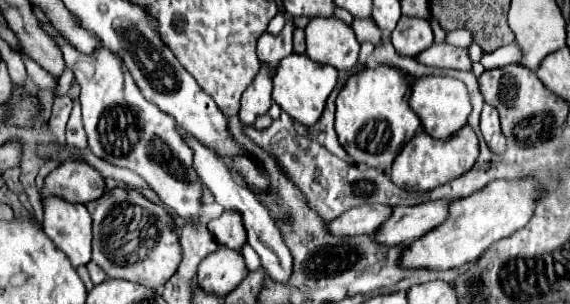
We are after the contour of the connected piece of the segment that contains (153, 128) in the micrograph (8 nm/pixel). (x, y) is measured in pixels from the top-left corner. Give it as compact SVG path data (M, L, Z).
M39 19L39 23L41 29L49 33L59 45L65 65L73 71L75 81L81 87L79 99L83 107L83 125L93 155L111 165L135 171L149 183L149 187L169 209L173 209L187 221L199 221L203 185L193 169L193 151L177 133L175 121L169 115L161 113L157 105L145 101L133 77L129 77L125 63L109 49L101 47L91 55L77 53L77 49L65 43L59 33L47 25L47 21Z

